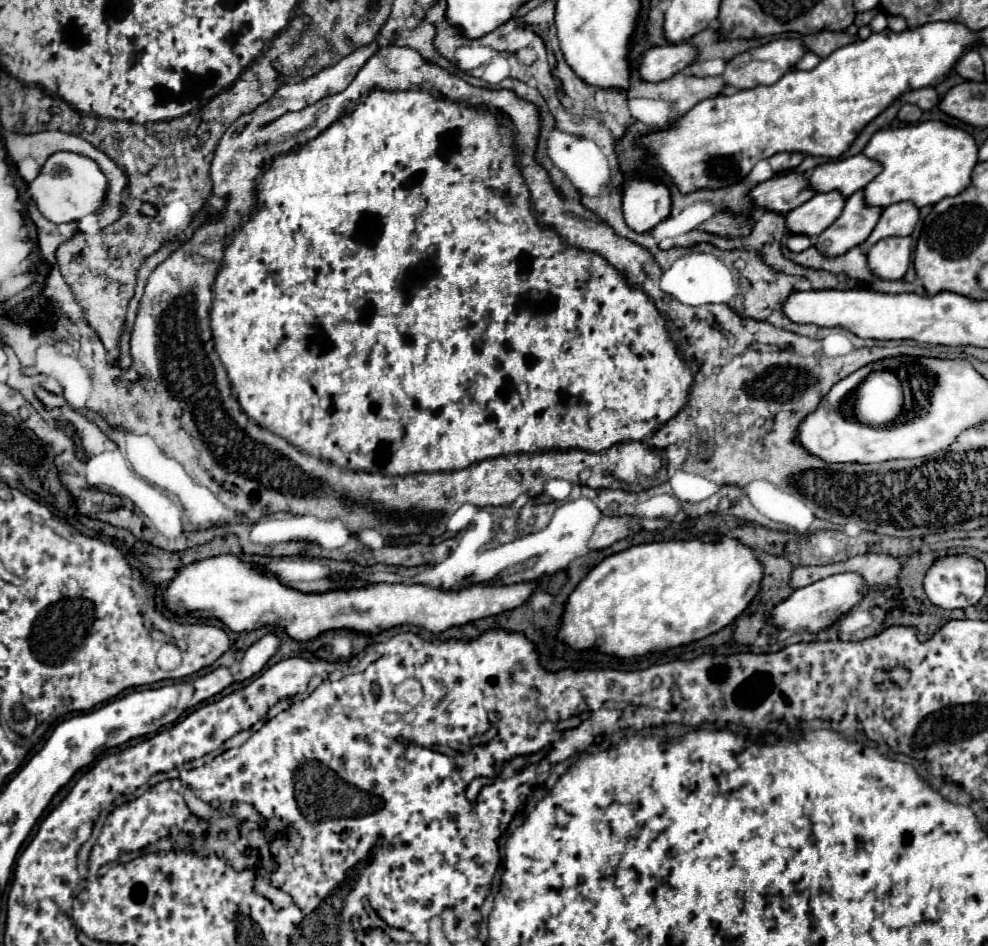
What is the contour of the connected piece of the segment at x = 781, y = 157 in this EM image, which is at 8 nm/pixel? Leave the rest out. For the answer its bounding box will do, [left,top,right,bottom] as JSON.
[768,153,804,173]

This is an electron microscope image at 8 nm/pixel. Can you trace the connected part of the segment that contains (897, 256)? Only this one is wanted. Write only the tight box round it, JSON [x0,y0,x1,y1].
[868,237,910,281]

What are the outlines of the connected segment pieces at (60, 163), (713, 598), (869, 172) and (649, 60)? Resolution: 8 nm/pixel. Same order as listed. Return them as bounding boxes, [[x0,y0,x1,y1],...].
[[28,151,108,223],[558,537,762,659],[808,153,878,199],[638,43,696,83]]

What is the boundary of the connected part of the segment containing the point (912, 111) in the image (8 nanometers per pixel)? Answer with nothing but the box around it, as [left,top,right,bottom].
[898,103,922,123]

